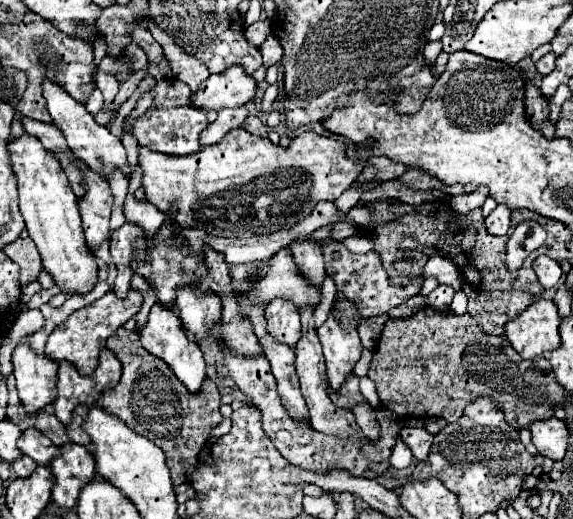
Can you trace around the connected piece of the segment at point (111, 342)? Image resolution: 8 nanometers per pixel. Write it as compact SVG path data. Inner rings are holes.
M119 328L115 336L107 340L107 348L123 364L123 376L117 388L105 392L101 406L111 416L117 416L131 430L135 430L139 436L149 438L165 452L175 486L189 482L189 476L197 466L201 448L207 444L211 430L223 420L223 416L219 414L221 396L215 382L205 378L205 384L201 386L201 392L197 392L197 396L185 392L185 388L181 388L181 382L173 376L173 372L169 372L169 366L163 364L163 360L149 356L149 352L145 352L145 348L141 346L137 332L127 332L125 328Z

